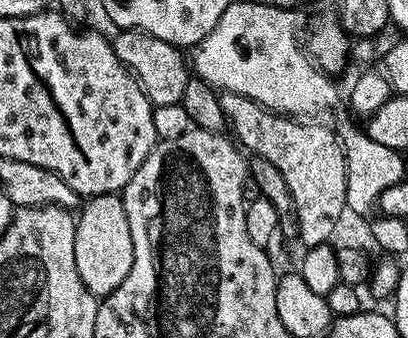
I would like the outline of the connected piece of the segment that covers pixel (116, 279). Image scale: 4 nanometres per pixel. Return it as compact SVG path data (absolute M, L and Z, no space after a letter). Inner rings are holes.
M120 195L95 196L84 201L76 217L75 266L83 286L98 298L109 296L127 278L133 261L131 226L127 226L127 210ZM85 204L85 209L84 208Z

